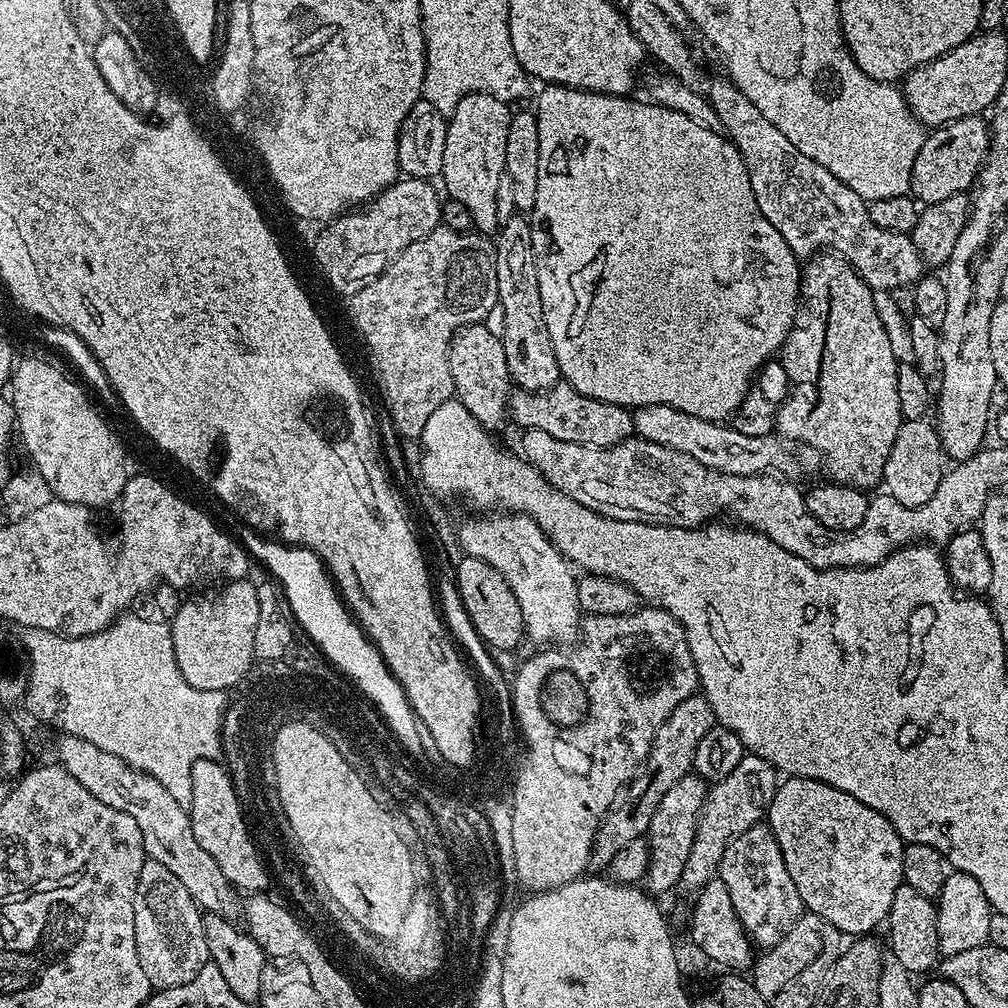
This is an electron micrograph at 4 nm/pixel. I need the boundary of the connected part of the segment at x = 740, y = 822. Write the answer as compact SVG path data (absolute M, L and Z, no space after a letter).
M745 754L730 778L722 778L709 787L694 834L694 846L690 846L690 858L686 858L686 870L682 870L679 883L681 889L685 888L689 894L695 894L711 880L717 879L728 841L738 838L738 834L746 834L750 826L761 823L766 808L762 800L760 804L760 792L771 794L777 787L778 773L774 765L751 754Z

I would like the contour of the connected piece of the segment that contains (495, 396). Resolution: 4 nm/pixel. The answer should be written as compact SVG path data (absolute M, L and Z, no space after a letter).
M483 322L467 324L457 332L448 351L450 378L454 378L454 396L482 427L493 434L509 419L510 379L506 352L500 338L490 334Z

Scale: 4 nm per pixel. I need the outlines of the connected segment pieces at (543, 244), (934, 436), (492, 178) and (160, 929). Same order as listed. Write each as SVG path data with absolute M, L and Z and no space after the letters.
M549 84L541 87L541 89L540 97L537 98L536 105L534 105L536 125L538 126L538 198L530 213L530 225L533 253L536 255L538 291L541 294L542 313L545 314L546 328L549 330L550 342L553 343L561 377L571 388L582 394L592 396L595 400L617 404L629 410L645 408L651 404L661 404L682 410L694 418L717 422L727 421L743 405L744 397L748 395L750 385L753 383L753 381L751 382L752 375L763 366L764 359L767 356L775 357L779 353L784 339L787 338L788 332L797 319L796 296L798 300L798 293L802 288L801 261L790 250L790 246L782 238L782 234L778 234L778 230L774 230L774 226L770 226L770 222L764 217L762 210L758 210L758 202L754 198L754 190L750 186L750 174L746 170L743 158L740 157L740 152L727 135L699 127L693 119L686 117L685 114L664 108L660 104L653 102L643 104L642 101L632 100L633 98L628 96L607 96L604 92L585 92L582 88L566 88L563 84Z
M926 418L907 420L900 424L898 435L891 446L890 455L883 471L883 487L887 495L907 508L925 505L934 496L944 473L944 451L940 442L939 429Z
M471 92L458 102L452 115L447 117L448 129L446 130L446 151L442 153L442 170L439 179L444 180L443 191L451 199L462 202L466 210L470 210L470 218L475 231L481 234L492 234L502 224L500 214L500 201L502 195L499 190L499 179L504 175L504 163L506 162L506 134L510 130L510 122L513 113L508 112L509 105L503 100L494 98L490 94Z
M149 858L144 861L142 874L138 874L134 894L134 942L138 946L138 962L142 962L142 970L156 990L190 982L190 978L194 978L194 974L198 974L198 970L202 970L202 966L210 960L201 909L187 893L186 887L165 866Z

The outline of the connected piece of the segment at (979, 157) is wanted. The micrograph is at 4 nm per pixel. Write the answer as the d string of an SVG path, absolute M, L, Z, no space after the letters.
M967 116L952 120L949 124L933 127L914 158L911 195L921 205L942 202L942 198L954 198L959 192L967 193L976 183L984 158L988 154L990 128L980 116Z

